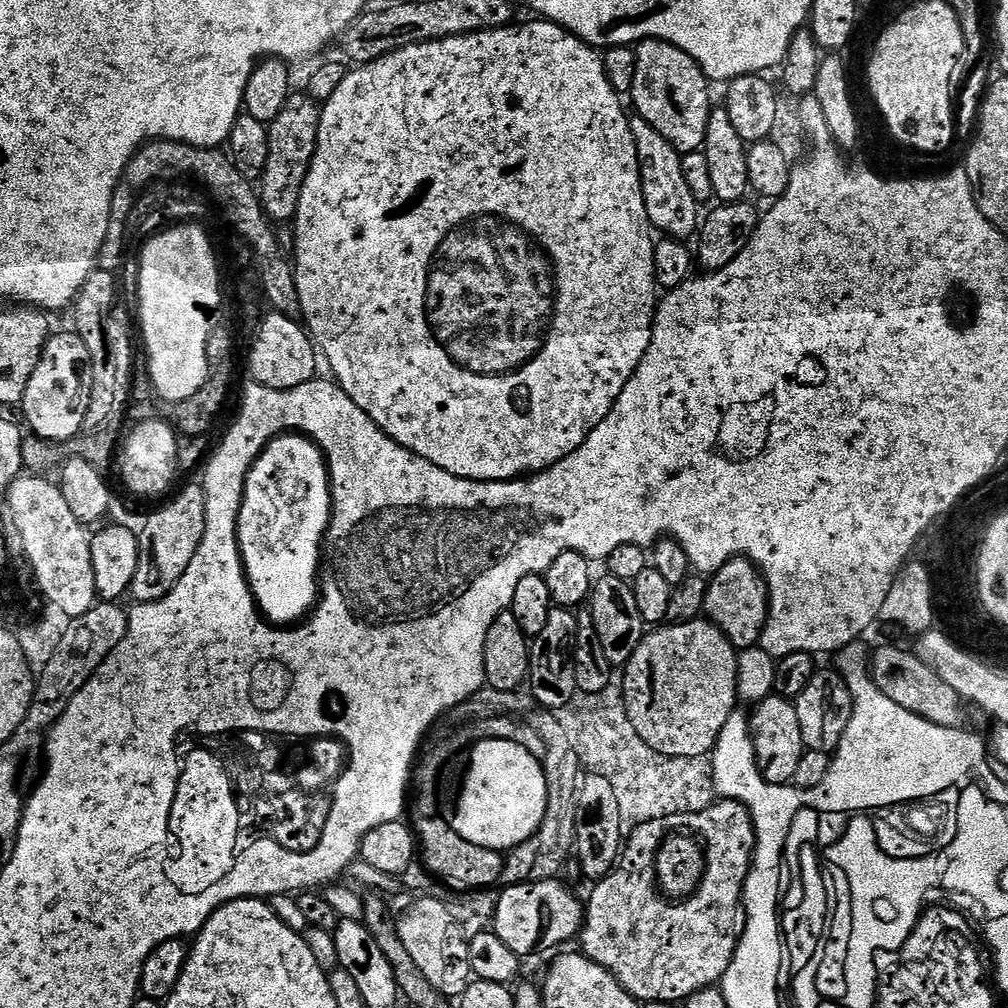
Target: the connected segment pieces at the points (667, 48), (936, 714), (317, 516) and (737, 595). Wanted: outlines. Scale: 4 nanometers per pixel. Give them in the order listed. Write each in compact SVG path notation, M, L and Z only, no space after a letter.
M641 40L635 45L636 69L630 93L632 104L643 123L668 139L680 155L699 153L704 146L708 119L714 109L708 93L710 81L694 58L665 40Z
M888 644L871 653L870 671L878 690L882 690L882 694L886 694L890 702L898 702L902 710L910 710L923 720L929 720L943 728L958 728L965 723L965 701L960 699L954 686L947 684L915 651L907 652L904 648Z
M280 440L272 446L272 452L264 456L254 468L247 488L248 504L244 506L240 537L244 540L244 554L248 556L248 568L252 572L255 592L264 608L276 616L276 620L289 620L305 614L307 606L318 597L318 571L316 540L320 532L328 528L327 488L324 488L324 471L320 457L303 440Z
M734 556L727 560L708 580L708 593L703 615L720 628L737 650L755 648L761 643L764 624L768 620L768 586L759 568L751 560Z

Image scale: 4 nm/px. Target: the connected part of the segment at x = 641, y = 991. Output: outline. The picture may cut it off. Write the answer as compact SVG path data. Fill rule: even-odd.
M720 798L701 812L682 812L671 816L666 824L672 830L683 830L698 838L703 847L707 868L695 895L674 905L658 903L655 853L652 850L625 849L614 870L599 881L596 887L601 889L594 889L592 897L586 900L584 926L578 937L583 955L589 956L595 964L601 964L634 999L641 1002L684 1002L694 993L723 981L744 932L744 881L748 878L756 851L756 827L752 825L752 814L739 800Z

